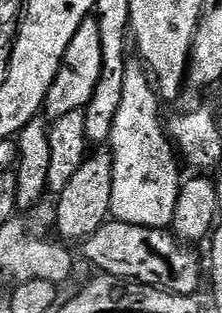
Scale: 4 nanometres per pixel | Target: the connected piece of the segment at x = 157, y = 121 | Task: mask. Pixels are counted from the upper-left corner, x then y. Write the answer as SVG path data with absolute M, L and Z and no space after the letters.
M127 60L124 71L124 95L108 142L112 163L112 199L110 217L140 227L165 229L173 226L176 199L184 184L178 174L179 158L168 136L164 117L158 114L160 98L155 82L141 60Z

